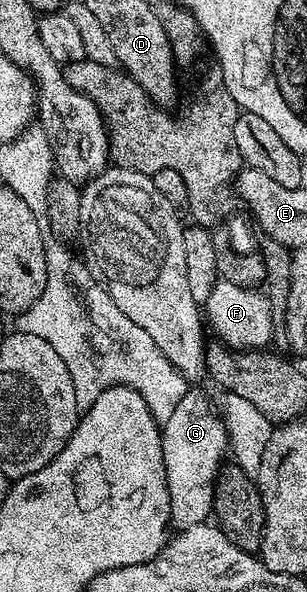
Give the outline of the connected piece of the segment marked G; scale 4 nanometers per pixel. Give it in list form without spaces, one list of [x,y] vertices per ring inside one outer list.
[[[199,387],[188,388],[187,394],[177,403],[173,415],[162,422],[163,434],[163,458],[165,459],[165,475],[169,487],[169,499],[171,500],[171,525],[176,530],[188,529],[204,524],[212,516],[211,504],[215,498],[215,481],[219,478],[219,471],[224,464],[223,452],[229,449],[229,438],[224,418],[211,406],[211,401],[199,390]]]

